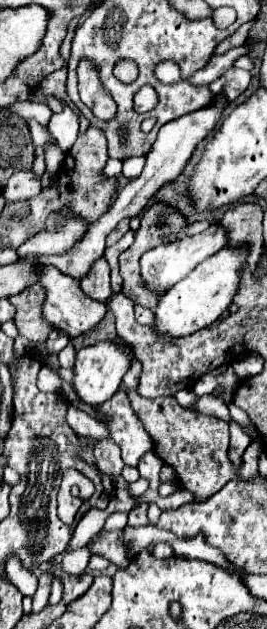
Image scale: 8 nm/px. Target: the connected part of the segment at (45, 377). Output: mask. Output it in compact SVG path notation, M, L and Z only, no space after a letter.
M43 365L37 377L37 387L41 391L57 391L59 393L61 385L63 385L63 379L49 365Z

